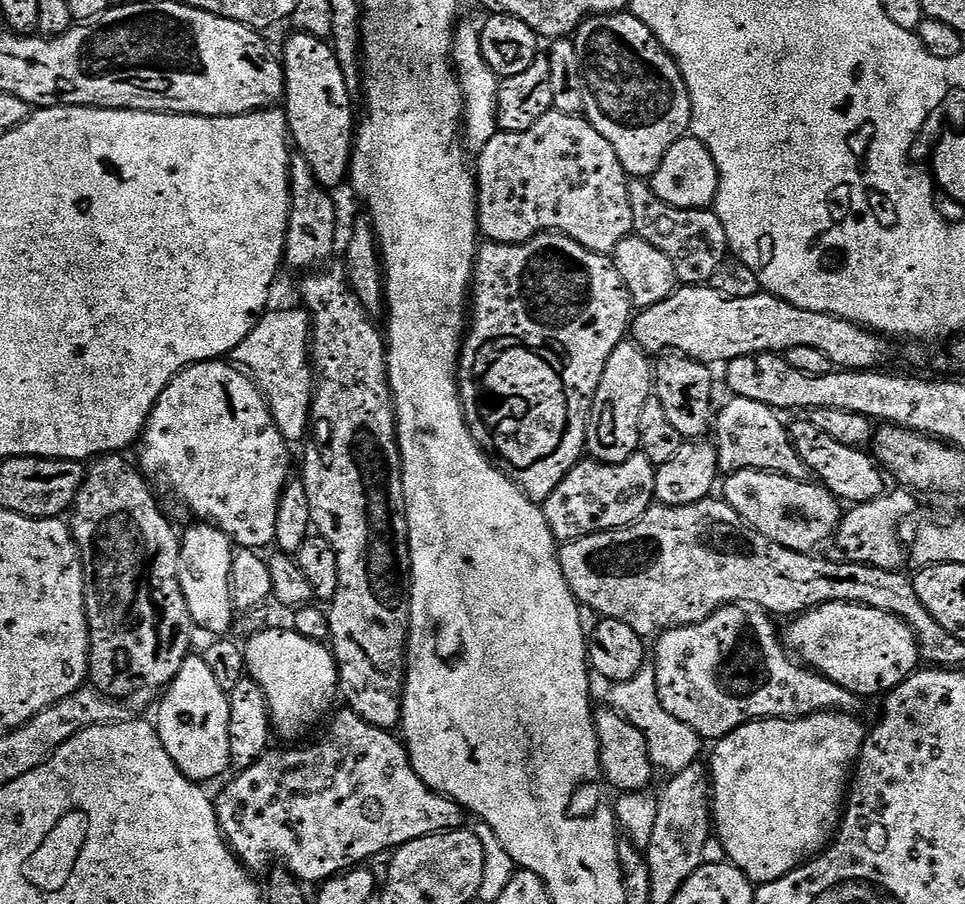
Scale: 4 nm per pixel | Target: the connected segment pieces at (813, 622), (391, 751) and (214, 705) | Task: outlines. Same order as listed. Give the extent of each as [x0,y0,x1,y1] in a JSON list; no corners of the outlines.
[[786,604,921,697],[215,710,465,882],[154,655,233,782]]

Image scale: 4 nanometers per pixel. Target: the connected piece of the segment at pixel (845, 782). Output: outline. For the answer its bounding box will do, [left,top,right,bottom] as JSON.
[710,712,866,885]

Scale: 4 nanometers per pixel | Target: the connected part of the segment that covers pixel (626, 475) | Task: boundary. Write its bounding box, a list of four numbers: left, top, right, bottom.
[542,451,657,542]

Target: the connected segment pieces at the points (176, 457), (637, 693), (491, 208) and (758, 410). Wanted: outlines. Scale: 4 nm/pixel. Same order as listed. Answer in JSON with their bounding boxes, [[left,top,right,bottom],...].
[[138,359,293,550],[588,662,701,774],[475,110,634,254],[714,396,808,480]]

